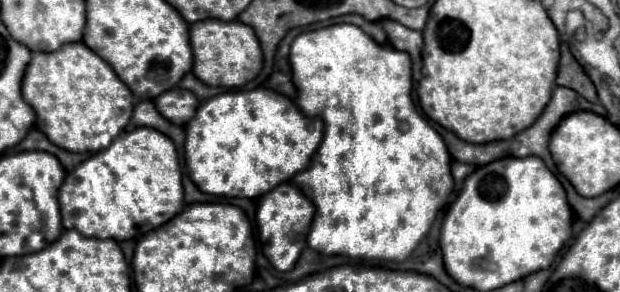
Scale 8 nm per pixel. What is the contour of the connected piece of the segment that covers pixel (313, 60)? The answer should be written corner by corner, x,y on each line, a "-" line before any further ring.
340,23
340,25
330,25
322,27
318,31
308,31
302,33
294,39
290,47
290,65
294,73
294,85
298,89
298,107
302,113
316,117
320,113
324,121
324,141
318,147
318,153
314,153
312,165
302,171
300,175
294,177
296,185
314,201
316,205
316,215
312,221
312,229
308,235
308,245
320,253
328,255
348,255
348,257
362,257
362,259
386,259
386,261
404,261
422,241
422,237
428,233
438,209
446,203
448,195
452,193
454,179
450,173
450,153
446,149
446,143
442,137
430,127
430,123
418,113
414,101
412,101
412,63
410,55
402,53
398,49
392,49
388,45
378,45
374,39
370,39
360,27

